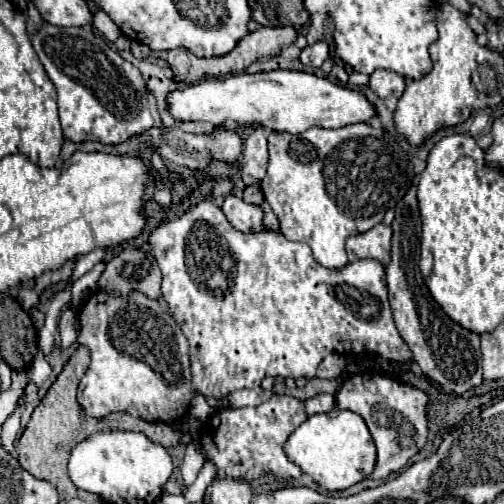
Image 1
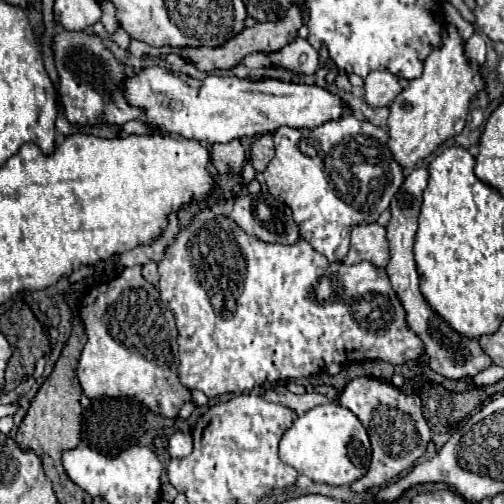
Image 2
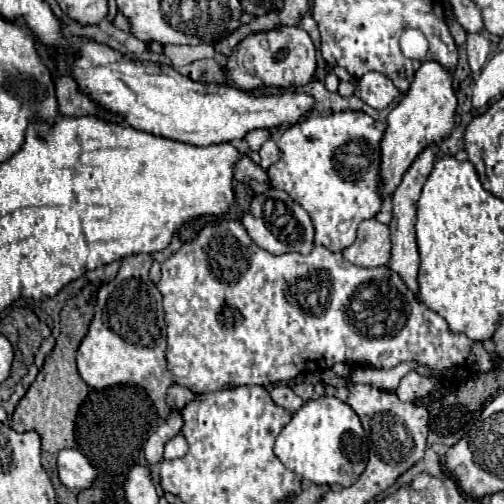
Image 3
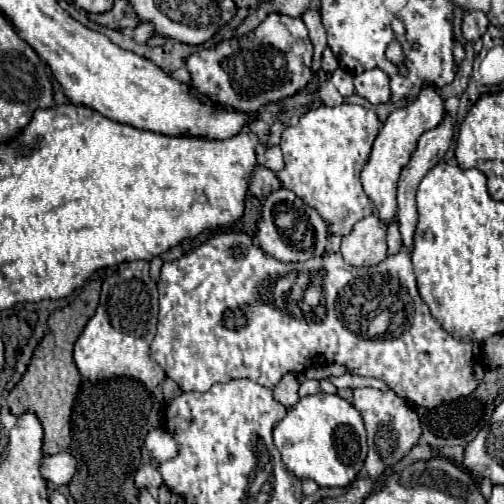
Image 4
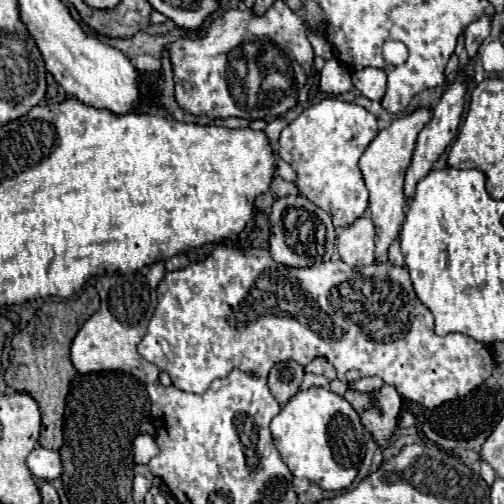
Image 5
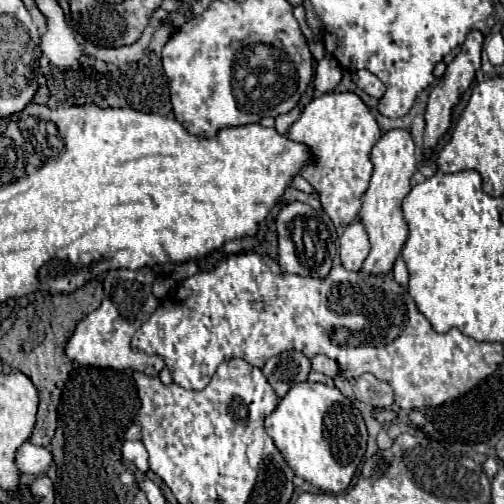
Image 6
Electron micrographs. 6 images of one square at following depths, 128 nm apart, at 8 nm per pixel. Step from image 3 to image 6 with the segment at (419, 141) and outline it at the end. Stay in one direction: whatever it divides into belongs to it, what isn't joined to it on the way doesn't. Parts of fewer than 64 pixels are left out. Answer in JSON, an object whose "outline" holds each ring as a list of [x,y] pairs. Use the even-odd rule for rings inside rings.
{"outline":[[[390,130],[386,132],[380,142],[372,150],[374,172],[370,178],[370,186],[362,196],[360,208],[360,222],[364,224],[368,238],[370,238],[370,254],[362,264],[362,272],[368,274],[386,274],[392,272],[396,258],[402,254],[402,246],[408,238],[408,226],[402,214],[402,200],[410,192],[410,178],[416,170],[416,146],[412,134],[406,130]]]}

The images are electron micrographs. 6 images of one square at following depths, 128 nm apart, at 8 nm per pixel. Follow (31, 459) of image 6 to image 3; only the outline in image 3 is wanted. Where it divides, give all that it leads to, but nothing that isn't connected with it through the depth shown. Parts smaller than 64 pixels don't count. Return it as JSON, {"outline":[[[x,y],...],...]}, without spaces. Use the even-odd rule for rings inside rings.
{"outline":[[[76,448],[62,450],[58,454],[58,478],[70,490],[84,490],[96,478],[96,468]]]}

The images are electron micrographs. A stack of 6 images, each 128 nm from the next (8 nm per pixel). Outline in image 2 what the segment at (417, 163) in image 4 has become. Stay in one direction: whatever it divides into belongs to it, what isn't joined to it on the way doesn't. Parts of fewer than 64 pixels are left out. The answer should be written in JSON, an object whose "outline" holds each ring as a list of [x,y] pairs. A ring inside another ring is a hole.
{"outline":[[[416,168],[412,170],[404,184],[400,186],[400,192],[392,198],[390,204],[390,224],[386,226],[388,230],[388,242],[390,242],[390,262],[386,266],[386,272],[390,276],[390,282],[400,296],[406,312],[408,312],[408,326],[422,338],[426,346],[426,356],[430,362],[430,368],[450,380],[458,380],[462,376],[474,376],[482,370],[486,370],[492,360],[490,356],[480,348],[478,340],[464,338],[456,334],[424,300],[420,288],[418,288],[418,272],[416,272],[416,262],[414,262],[414,238],[416,238],[416,228],[418,228],[418,214],[420,214],[420,204],[422,204],[422,192],[428,184],[428,168]],[[450,332],[450,334],[448,334]],[[450,336],[450,338],[448,338]],[[450,344],[450,346],[448,346]]]}

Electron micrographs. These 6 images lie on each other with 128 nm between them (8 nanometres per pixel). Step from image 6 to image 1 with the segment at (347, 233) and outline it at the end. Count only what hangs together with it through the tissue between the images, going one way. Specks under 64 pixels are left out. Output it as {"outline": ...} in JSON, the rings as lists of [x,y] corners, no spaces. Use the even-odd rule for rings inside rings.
{"outline":[[[376,224],[368,232],[350,236],[346,240],[348,260],[356,262],[362,258],[374,258],[386,266],[390,260],[390,238],[392,238],[392,228],[386,224]]]}

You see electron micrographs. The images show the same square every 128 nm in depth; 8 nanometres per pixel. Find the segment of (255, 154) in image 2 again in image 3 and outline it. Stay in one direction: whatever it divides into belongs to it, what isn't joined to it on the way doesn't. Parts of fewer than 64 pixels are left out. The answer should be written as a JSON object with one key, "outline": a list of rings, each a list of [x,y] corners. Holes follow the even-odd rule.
{"outline":[[[266,140],[264,144],[262,144],[262,148],[260,148],[260,166],[262,168],[270,168],[274,162],[278,162],[280,160],[280,148],[276,146],[276,142],[274,140]]]}

